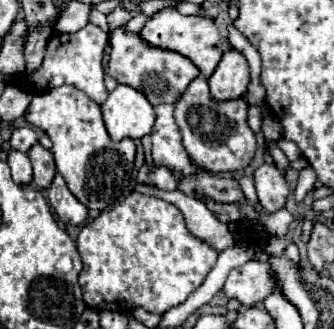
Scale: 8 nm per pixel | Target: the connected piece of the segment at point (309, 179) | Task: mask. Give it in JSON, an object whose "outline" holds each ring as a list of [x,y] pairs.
{"outline":[[[310,165],[304,167],[304,169],[299,172],[298,185],[295,190],[296,201],[302,201],[304,195],[314,189],[316,179],[318,179],[318,177],[316,177],[316,171],[314,171]]]}

